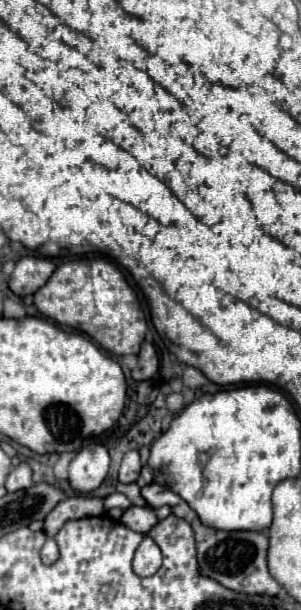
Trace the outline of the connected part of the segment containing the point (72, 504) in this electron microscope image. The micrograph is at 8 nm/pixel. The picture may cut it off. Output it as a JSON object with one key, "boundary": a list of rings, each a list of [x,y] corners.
{"boundary":[[[68,497],[60,501],[52,513],[44,521],[44,531],[48,537],[54,537],[66,521],[98,517],[104,515],[104,499],[102,497]]]}

